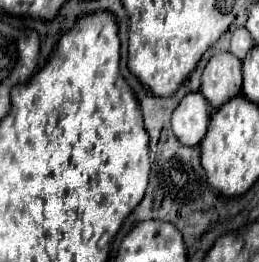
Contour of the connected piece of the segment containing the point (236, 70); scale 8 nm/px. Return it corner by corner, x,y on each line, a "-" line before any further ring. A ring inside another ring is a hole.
215,53
205,71
201,93
213,109
219,109
223,103
241,93
243,75
241,61
231,53

